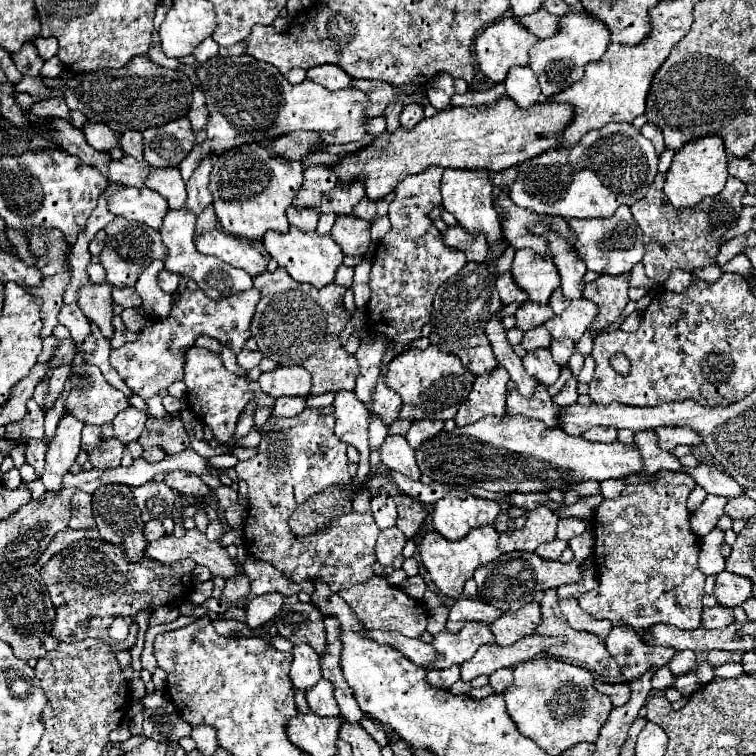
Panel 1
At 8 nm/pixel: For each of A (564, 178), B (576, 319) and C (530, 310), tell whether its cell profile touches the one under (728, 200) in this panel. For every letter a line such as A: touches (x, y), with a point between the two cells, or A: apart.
A: touches (646, 192)
B: apart
C: apart

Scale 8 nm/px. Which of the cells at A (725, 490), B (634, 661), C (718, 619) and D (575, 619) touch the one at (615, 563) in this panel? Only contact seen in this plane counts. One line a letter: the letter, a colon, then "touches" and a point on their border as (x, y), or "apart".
A: touches (691, 477)
B: touches (629, 626)
C: touches (701, 616)
D: touches (591, 614)

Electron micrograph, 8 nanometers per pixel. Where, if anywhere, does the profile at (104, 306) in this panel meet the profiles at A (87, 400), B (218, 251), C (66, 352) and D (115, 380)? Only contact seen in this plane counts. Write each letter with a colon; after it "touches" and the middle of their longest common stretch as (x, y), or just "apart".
A: apart
B: apart
C: apart
D: touches (100, 330)

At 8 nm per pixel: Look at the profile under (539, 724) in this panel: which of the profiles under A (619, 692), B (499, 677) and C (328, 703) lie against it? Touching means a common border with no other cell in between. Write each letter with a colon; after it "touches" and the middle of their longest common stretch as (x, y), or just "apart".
A: touches (603, 693)
B: touches (513, 682)
C: apart

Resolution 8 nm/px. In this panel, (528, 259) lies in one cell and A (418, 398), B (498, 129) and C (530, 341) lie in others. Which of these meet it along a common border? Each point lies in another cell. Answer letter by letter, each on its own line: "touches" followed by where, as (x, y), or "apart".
A: apart
B: apart
C: apart

